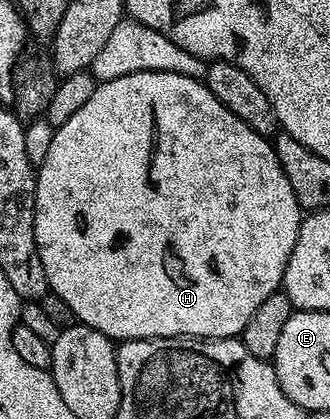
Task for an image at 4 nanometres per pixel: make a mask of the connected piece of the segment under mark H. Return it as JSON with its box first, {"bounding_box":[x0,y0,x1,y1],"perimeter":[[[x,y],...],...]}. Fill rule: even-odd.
{"bounding_box":[34,72,302,340],"perimeter":[[[134,72],[130,76],[118,76],[118,80],[99,83],[94,96],[90,96],[90,100],[86,100],[86,104],[82,104],[82,108],[78,108],[78,112],[74,112],[74,116],[70,116],[70,120],[66,120],[66,124],[55,127],[54,140],[50,140],[50,152],[46,152],[46,160],[42,160],[42,164],[36,171],[34,240],[38,248],[38,256],[42,260],[42,268],[46,272],[49,291],[62,296],[62,300],[66,300],[66,304],[70,304],[70,312],[74,312],[79,325],[94,328],[113,340],[127,340],[129,338],[234,338],[243,335],[246,320],[250,320],[250,316],[254,316],[258,304],[262,304],[262,300],[266,300],[266,296],[275,294],[281,289],[286,264],[290,260],[290,252],[294,252],[294,240],[298,240],[301,217],[302,211],[294,196],[294,188],[290,188],[290,180],[286,176],[286,172],[282,172],[282,164],[278,164],[275,145],[265,135],[254,132],[254,128],[250,128],[250,124],[238,120],[238,116],[234,116],[234,112],[230,112],[230,108],[226,108],[226,104],[222,104],[222,100],[218,100],[218,96],[214,96],[214,92],[210,92],[210,88],[205,86],[201,79],[178,76],[174,72]]]}

